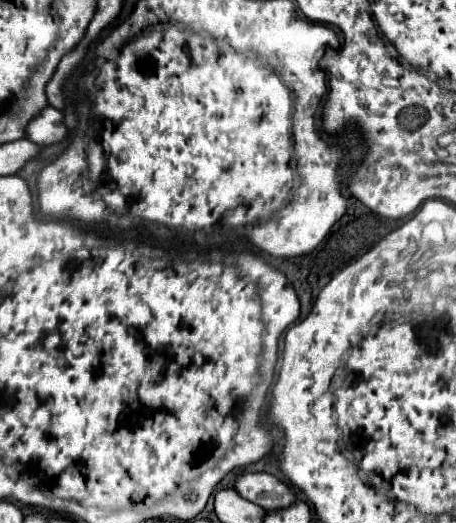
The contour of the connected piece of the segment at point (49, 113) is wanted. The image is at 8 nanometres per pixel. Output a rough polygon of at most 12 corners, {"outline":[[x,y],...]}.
{"outline":[[47,107],[27,125],[27,139],[53,145],[67,137],[63,111]]}

